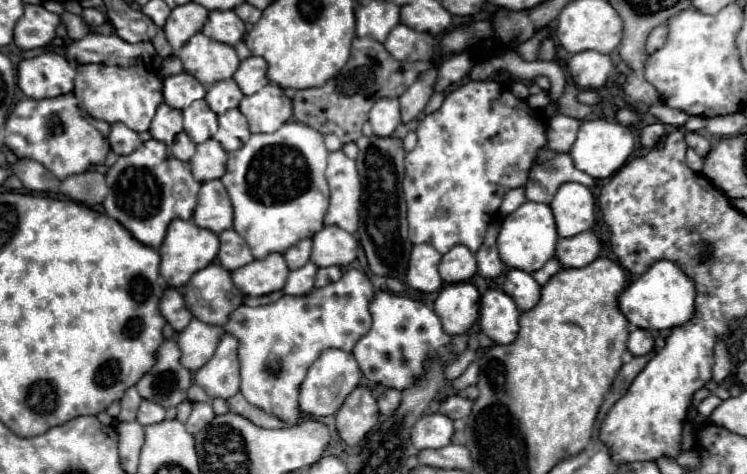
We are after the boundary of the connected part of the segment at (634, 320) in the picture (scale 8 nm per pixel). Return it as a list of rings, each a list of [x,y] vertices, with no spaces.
[[[660,260],[648,272],[630,282],[630,286],[620,294],[618,304],[632,326],[644,330],[666,330],[682,326],[694,316],[694,298],[696,286],[692,278],[676,262]]]

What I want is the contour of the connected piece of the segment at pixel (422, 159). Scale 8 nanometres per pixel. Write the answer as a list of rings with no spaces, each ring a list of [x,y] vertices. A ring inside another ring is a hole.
[[[470,80],[452,90],[436,112],[424,116],[416,128],[416,134],[418,142],[414,150],[406,152],[404,156],[406,172],[402,182],[408,204],[410,242],[432,244],[440,254],[456,244],[464,244],[476,252],[484,242],[486,228],[498,212],[504,194],[526,182],[536,152],[546,144],[546,124],[536,116],[536,110],[532,110],[526,100],[516,98],[498,82]]]

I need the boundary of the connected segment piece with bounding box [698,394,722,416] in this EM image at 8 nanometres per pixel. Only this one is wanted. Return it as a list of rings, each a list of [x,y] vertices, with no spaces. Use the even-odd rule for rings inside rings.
[[[710,394],[708,398],[704,398],[704,400],[698,404],[698,412],[700,412],[702,416],[710,416],[710,414],[712,414],[712,410],[714,410],[720,402],[722,402],[722,400],[720,400],[718,396]]]

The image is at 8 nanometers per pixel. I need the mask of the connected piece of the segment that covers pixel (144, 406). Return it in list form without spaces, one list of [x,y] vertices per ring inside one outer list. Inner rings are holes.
[[[142,400],[140,408],[138,408],[138,414],[136,414],[136,422],[142,424],[142,426],[148,426],[148,424],[162,422],[164,416],[166,416],[166,410],[160,404],[150,402],[150,400]]]

